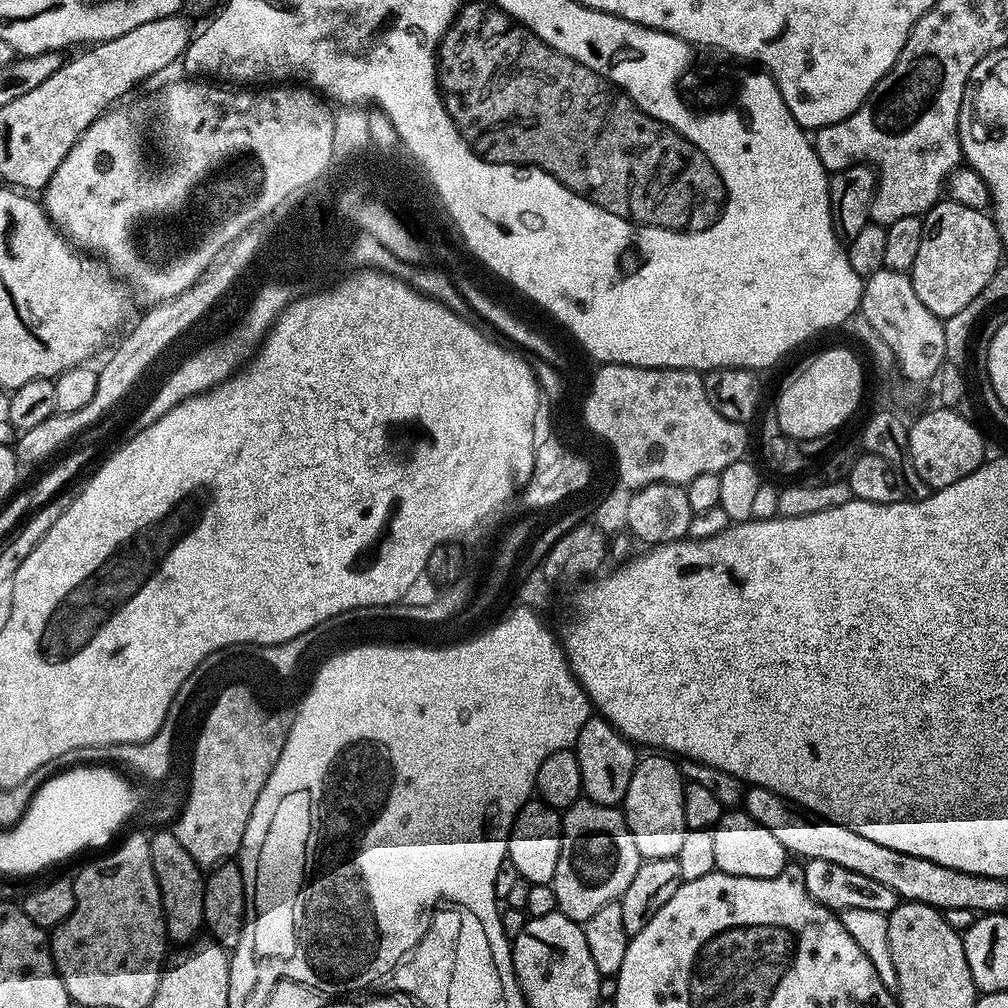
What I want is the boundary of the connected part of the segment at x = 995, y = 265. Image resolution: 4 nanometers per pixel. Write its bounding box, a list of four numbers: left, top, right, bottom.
[911,198,1002,318]

